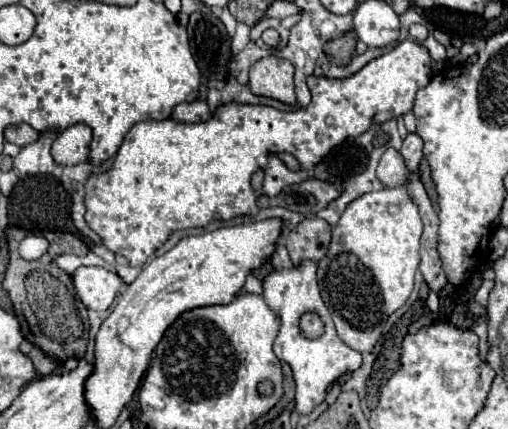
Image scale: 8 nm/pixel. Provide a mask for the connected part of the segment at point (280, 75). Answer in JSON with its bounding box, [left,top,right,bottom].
[248,55,296,105]

